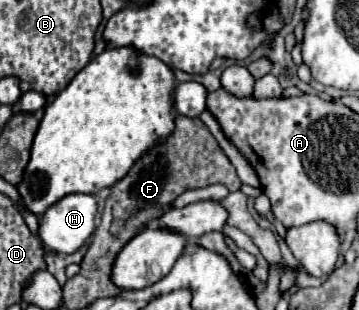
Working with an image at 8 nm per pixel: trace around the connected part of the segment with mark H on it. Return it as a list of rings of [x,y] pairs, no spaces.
[[[87,193],[67,195],[61,201],[57,201],[53,207],[49,207],[45,211],[45,215],[41,215],[39,239],[43,241],[47,251],[55,251],[55,253],[63,253],[63,255],[75,253],[95,231],[95,215],[97,215],[95,195],[87,195]]]

